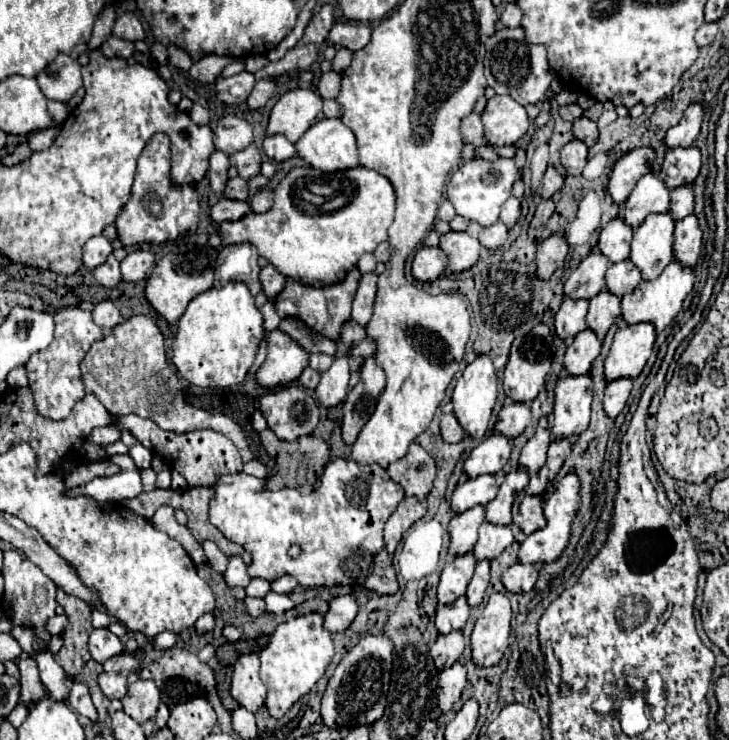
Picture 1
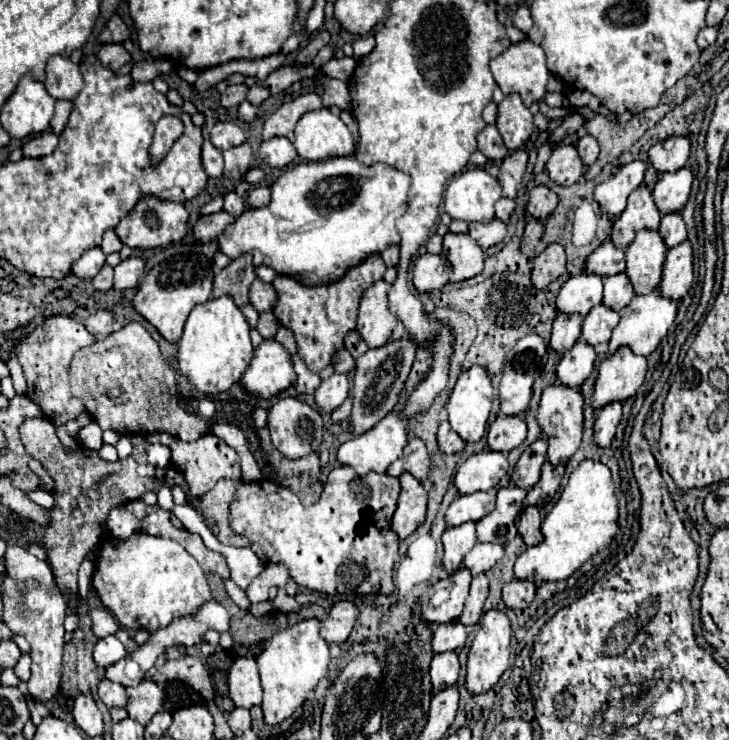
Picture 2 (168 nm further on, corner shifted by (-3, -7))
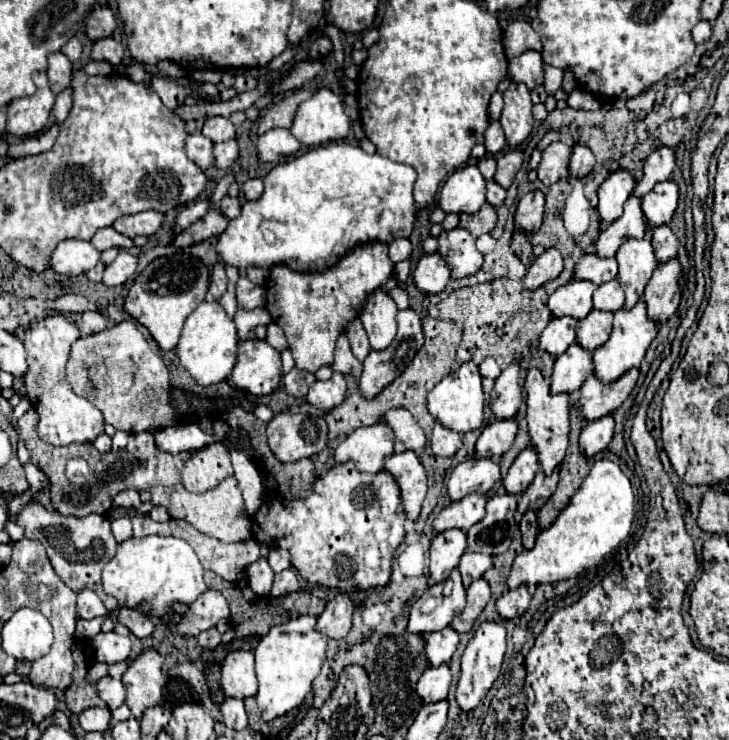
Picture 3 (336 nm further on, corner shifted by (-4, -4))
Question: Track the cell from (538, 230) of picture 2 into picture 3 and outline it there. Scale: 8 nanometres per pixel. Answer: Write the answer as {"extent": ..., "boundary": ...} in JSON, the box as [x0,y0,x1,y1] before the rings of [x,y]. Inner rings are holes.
{"extent":[511,230,533,266],"boundary":[[[517,230],[517,232],[513,234],[513,240],[511,240],[511,250],[519,256],[519,260],[523,262],[523,266],[529,266],[529,264],[533,262],[533,254],[531,254],[533,246],[531,246],[529,236],[527,236],[525,232]]]}

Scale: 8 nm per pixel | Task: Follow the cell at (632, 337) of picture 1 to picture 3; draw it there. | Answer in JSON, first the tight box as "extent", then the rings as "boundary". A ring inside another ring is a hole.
{"extent":[579,368,639,420],"boundary":[[[633,368],[625,372],[617,382],[603,384],[595,376],[589,376],[581,386],[579,394],[579,414],[583,420],[597,420],[605,414],[613,414],[635,388],[639,370]]]}

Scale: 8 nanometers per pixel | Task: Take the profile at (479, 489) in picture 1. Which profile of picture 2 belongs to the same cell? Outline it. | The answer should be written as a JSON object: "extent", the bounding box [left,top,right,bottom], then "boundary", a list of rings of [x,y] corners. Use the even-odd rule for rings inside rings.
{"extent":[446,489,496,527],"boundary":[[[496,489],[458,495],[446,511],[446,523],[450,527],[456,527],[466,521],[480,521],[494,509],[494,503],[496,503]]]}

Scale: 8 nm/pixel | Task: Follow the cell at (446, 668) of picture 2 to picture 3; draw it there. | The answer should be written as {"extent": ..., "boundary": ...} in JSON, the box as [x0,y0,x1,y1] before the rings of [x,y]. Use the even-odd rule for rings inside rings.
{"extent":[417,664,451,704],"boundary":[[[447,664],[439,668],[427,668],[417,682],[417,694],[421,696],[423,704],[433,704],[447,698],[449,684],[451,684],[451,670]]]}

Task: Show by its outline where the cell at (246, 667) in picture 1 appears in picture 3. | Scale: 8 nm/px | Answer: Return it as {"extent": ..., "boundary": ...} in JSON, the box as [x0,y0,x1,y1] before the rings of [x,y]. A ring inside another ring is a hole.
{"extent":[221,650,257,698],"boundary":[[[235,650],[225,656],[221,664],[221,688],[225,696],[233,698],[247,698],[257,694],[253,652]]]}

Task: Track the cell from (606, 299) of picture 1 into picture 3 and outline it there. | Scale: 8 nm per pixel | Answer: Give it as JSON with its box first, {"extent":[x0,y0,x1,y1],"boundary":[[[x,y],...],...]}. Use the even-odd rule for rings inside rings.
{"extent":[577,310,613,352],"boundary":[[[591,310],[577,326],[577,344],[587,352],[597,350],[609,340],[613,326],[613,312],[599,312]]]}

